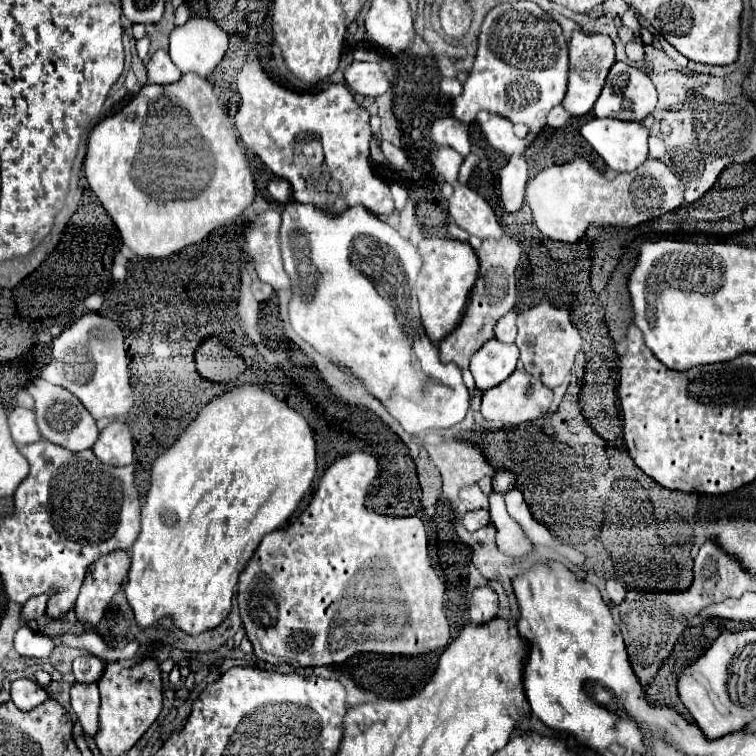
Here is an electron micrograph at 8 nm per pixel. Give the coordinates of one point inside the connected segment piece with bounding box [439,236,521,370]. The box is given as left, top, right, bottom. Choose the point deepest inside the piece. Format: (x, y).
(494, 294)

